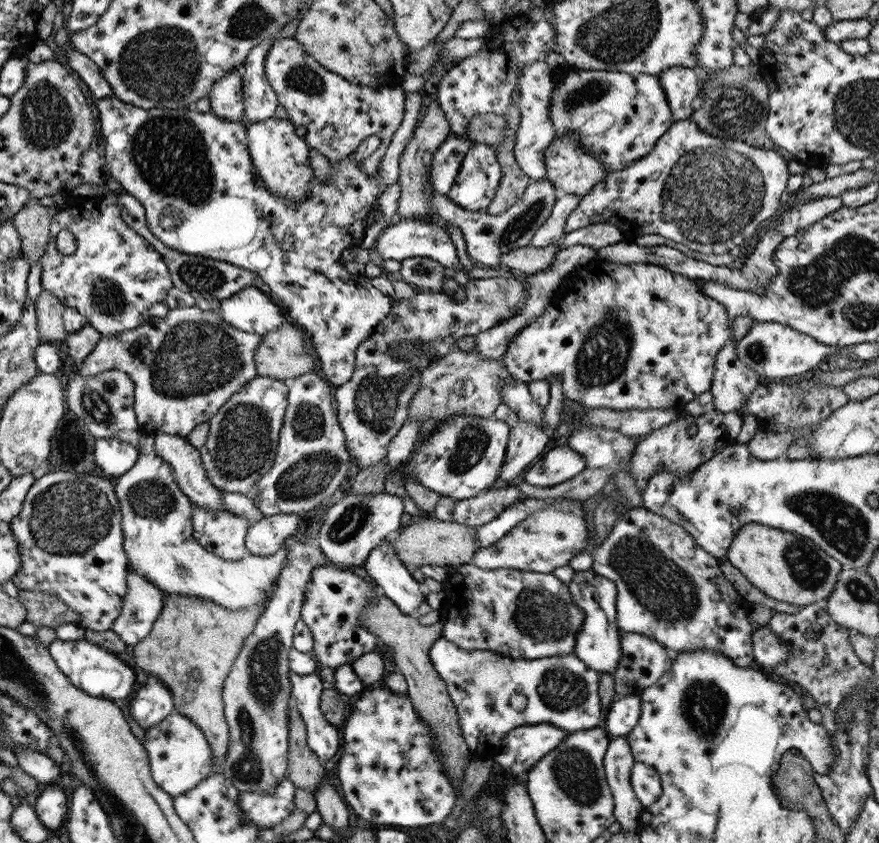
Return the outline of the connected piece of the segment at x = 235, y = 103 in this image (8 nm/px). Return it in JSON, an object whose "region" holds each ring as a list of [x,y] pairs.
{"region":[[[245,63],[230,70],[227,74],[223,74],[219,80],[216,80],[208,98],[210,101],[210,111],[222,119],[228,121],[243,121],[244,119],[244,95],[243,95],[243,73]]]}

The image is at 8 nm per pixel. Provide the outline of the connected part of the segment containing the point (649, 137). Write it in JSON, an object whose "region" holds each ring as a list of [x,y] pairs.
{"region":[[[578,69],[561,76],[555,86],[550,97],[555,138],[574,136],[578,146],[602,164],[606,175],[646,156],[674,122],[659,76]]]}

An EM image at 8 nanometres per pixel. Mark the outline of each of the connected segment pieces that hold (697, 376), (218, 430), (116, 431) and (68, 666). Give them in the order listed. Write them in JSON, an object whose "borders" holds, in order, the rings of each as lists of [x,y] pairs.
{"borders":[[[[594,257],[588,264],[578,271],[562,279],[561,289],[553,296],[550,305],[544,309],[542,315],[532,319],[528,325],[524,325],[508,343],[506,351],[501,356],[502,366],[514,376],[517,381],[529,383],[532,381],[550,381],[552,376],[558,378],[562,386],[563,395],[584,408],[608,408],[614,411],[646,410],[646,409],[679,409],[690,400],[694,400],[712,387],[716,354],[722,350],[722,346],[732,337],[731,319],[726,312],[726,307],[702,293],[700,281],[682,274],[676,274],[652,263],[620,264],[614,261]]],[[[257,375],[246,382],[209,422],[209,436],[199,450],[210,483],[218,490],[244,494],[258,503],[255,481],[275,460],[279,433],[287,407],[288,388],[282,380]]],[[[108,369],[90,376],[82,376],[79,372],[66,384],[66,405],[76,417],[81,419],[86,430],[98,438],[118,438],[132,444],[139,450],[144,437],[140,434],[137,417],[135,416],[134,383],[126,372]]],[[[56,639],[47,647],[57,667],[67,678],[89,696],[120,702],[126,699],[136,684],[136,672],[118,654],[84,640]]]]}

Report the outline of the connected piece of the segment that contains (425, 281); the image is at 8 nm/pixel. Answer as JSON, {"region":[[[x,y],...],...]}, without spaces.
{"region":[[[406,258],[401,260],[397,277],[416,286],[420,291],[441,292],[446,280],[444,270],[444,266],[432,258]]]}

